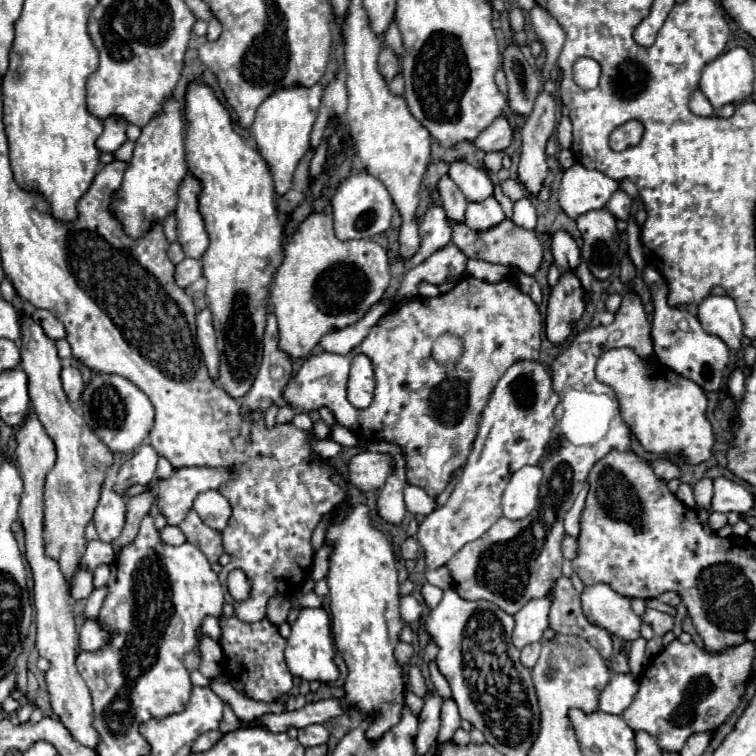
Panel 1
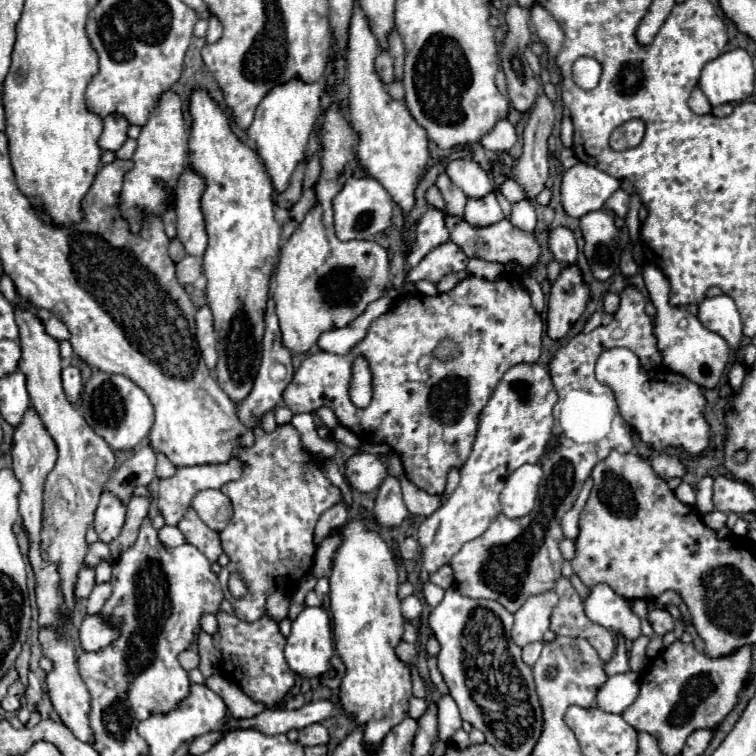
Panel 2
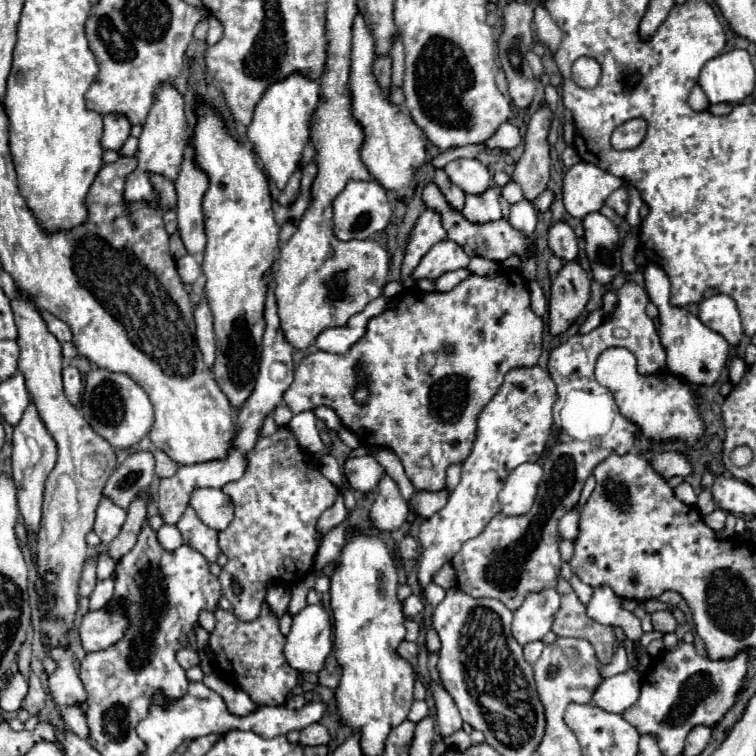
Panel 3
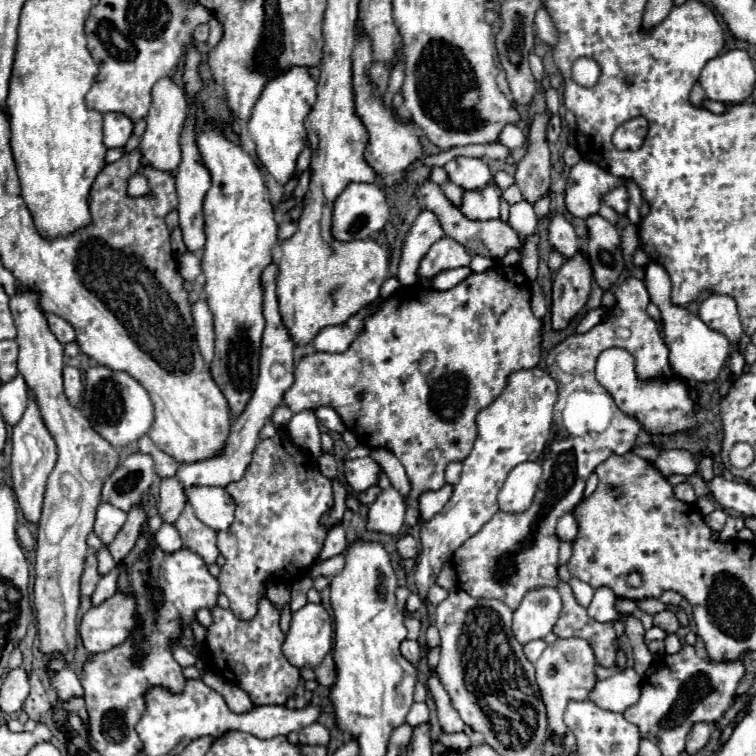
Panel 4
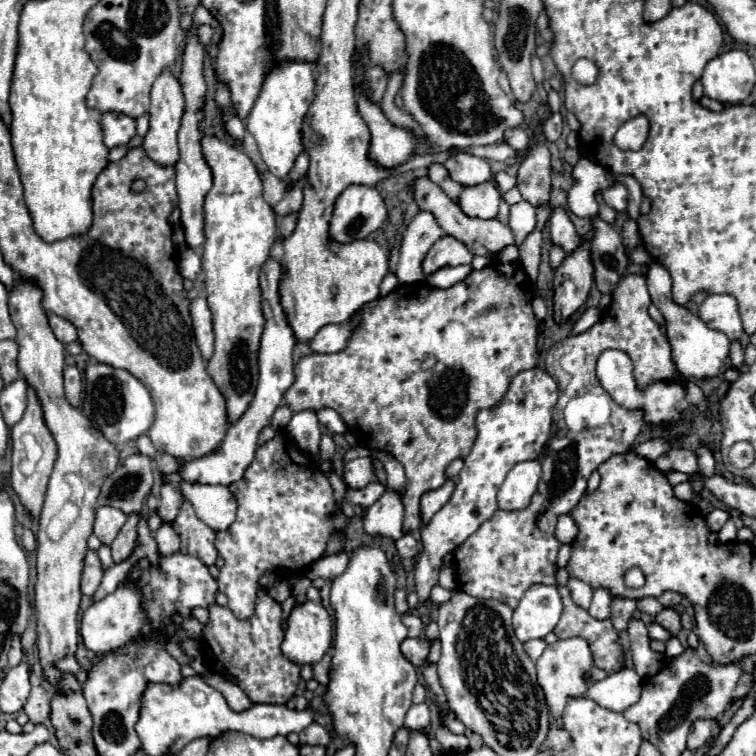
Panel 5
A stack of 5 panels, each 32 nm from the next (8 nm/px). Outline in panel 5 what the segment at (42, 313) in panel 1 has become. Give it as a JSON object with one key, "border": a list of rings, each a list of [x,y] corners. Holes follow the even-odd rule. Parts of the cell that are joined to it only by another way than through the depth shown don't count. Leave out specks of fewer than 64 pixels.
{"border":[[[50,314],[50,326],[52,326],[52,332],[54,336],[62,342],[62,344],[70,344],[74,340],[78,340],[78,332],[76,332],[76,326],[56,314]]]}

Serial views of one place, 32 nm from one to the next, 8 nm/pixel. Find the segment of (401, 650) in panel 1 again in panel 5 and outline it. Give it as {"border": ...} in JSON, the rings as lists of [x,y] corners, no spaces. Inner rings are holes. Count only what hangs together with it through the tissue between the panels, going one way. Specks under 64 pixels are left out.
{"border":[[[406,638],[402,642],[402,654],[414,664],[424,666],[430,652],[430,640],[428,638]]]}

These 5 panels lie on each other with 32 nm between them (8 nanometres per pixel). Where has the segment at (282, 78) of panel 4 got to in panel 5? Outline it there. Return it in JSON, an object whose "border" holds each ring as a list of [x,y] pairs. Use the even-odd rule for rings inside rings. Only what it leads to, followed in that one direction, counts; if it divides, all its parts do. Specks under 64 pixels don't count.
{"border":[[[284,60],[268,70],[262,90],[252,106],[252,112],[246,118],[246,128],[254,136],[262,160],[266,162],[268,170],[284,180],[286,174],[292,170],[296,156],[304,150],[302,146],[302,120],[308,112],[308,106],[314,100],[314,74],[312,74],[312,62],[300,62],[300,60]]]}

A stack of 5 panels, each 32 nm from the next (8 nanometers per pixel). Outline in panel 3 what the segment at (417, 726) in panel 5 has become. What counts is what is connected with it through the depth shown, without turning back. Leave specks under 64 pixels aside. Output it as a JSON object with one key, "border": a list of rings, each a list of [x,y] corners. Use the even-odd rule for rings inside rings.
{"border":[[[414,700],[407,719],[410,720],[410,722],[417,724],[421,720],[424,720],[424,716],[428,716],[428,706],[426,706],[426,702],[418,702],[418,700]]]}

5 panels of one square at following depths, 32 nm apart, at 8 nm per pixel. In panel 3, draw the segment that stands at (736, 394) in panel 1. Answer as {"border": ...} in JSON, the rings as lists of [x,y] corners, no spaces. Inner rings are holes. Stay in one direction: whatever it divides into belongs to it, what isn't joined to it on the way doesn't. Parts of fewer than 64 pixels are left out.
{"border":[[[734,356],[732,362],[730,362],[730,380],[732,380],[732,384],[740,382],[740,378],[744,376],[744,370],[746,370],[744,360],[740,356]]]}

